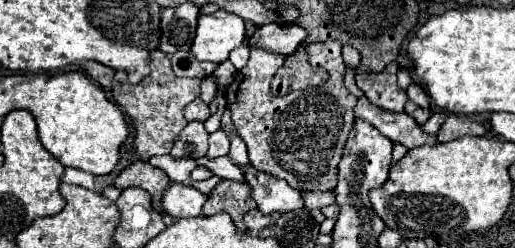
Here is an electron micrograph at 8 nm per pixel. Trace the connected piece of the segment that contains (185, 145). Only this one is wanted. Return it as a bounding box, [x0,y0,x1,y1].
[172,122,208,158]

